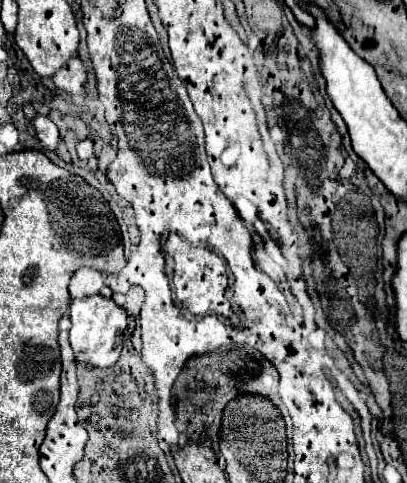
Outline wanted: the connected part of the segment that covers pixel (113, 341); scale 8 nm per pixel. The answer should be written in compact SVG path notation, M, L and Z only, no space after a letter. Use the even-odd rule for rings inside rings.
M100 294L78 298L70 302L70 320L70 344L76 360L88 362L98 368L108 368L118 360L124 342L124 330L128 326L126 310L122 306L118 306L112 298L104 298Z

